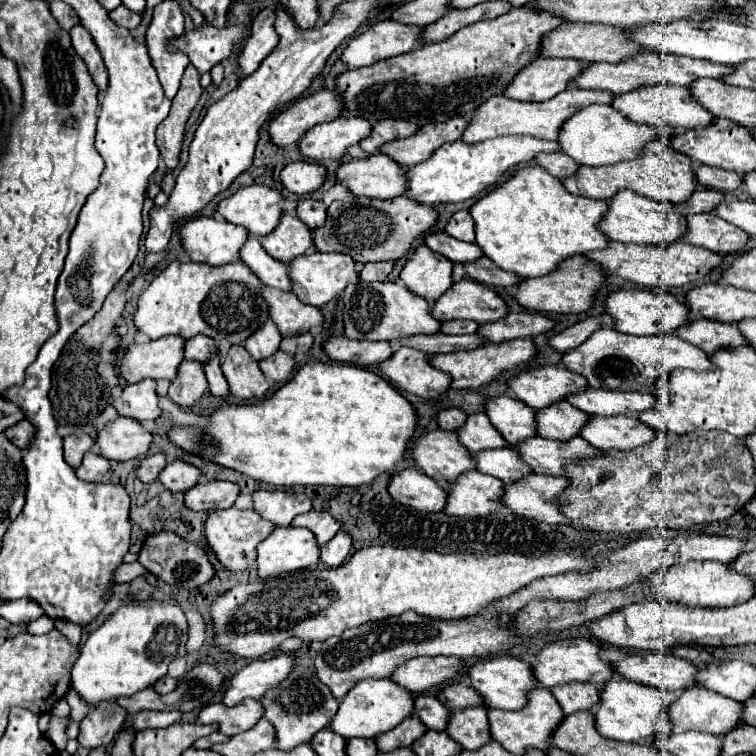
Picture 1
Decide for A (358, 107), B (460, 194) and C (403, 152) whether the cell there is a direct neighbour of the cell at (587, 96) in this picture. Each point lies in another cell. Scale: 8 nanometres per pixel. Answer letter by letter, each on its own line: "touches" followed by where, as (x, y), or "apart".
A: touches (486, 101)
B: touches (508, 135)
C: touches (465, 129)

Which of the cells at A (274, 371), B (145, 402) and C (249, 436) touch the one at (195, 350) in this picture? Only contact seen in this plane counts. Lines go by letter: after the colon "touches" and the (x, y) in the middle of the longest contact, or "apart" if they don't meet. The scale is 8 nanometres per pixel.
A: apart
B: apart
C: apart

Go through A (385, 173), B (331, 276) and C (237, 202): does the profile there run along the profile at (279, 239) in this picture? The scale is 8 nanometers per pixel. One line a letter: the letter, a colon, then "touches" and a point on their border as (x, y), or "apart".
A: apart
B: touches (301, 255)
C: touches (275, 227)

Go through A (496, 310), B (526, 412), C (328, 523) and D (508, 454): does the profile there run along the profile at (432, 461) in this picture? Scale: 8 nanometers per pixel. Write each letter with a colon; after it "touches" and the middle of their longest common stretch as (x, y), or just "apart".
A: apart
B: apart
C: apart
D: touches (474, 461)

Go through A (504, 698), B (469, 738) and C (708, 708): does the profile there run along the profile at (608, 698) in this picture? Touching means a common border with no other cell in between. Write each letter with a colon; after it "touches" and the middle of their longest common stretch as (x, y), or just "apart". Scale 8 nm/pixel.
A: apart
B: apart
C: touches (669, 709)

